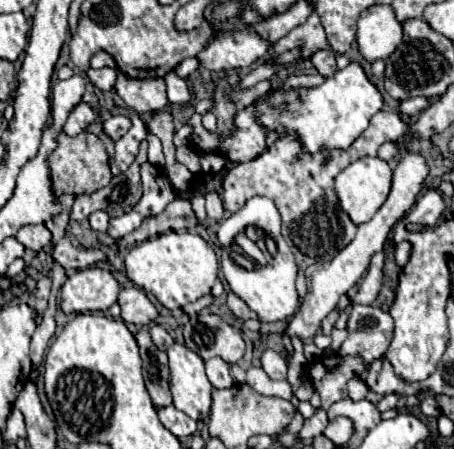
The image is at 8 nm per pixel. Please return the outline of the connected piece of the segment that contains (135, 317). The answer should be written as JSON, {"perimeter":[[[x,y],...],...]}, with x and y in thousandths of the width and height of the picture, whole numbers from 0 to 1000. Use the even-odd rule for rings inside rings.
{"perimeter":[[[295,637],[286,641],[269,641],[264,659],[260,659],[260,677],[264,677],[264,704],[273,717],[291,717],[300,726],[326,726],[344,704],[344,686],[339,677],[322,664],[322,655]]]}

